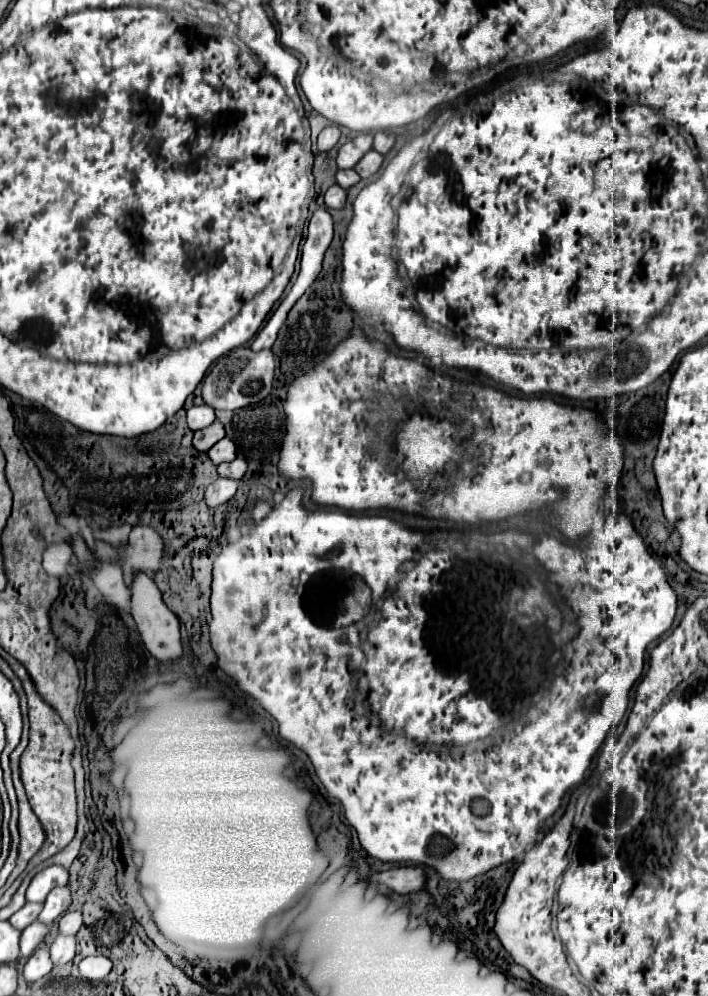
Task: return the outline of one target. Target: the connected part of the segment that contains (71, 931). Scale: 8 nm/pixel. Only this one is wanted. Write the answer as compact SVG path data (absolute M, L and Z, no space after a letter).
M65 912L59 920L59 932L63 936L75 936L81 926L83 926L81 912Z

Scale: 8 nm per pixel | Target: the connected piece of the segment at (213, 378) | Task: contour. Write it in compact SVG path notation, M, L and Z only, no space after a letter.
M241 346L231 350L227 356L219 358L209 374L203 380L203 400L207 406L215 410L239 410L249 404L255 404L269 396L275 374L275 354L273 350L251 350L249 346Z

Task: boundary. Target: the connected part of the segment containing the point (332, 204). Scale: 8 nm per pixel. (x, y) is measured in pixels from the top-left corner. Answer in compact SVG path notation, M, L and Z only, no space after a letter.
M337 184L331 186L325 192L325 204L327 204L327 208L343 208L345 198L347 198L347 192L341 186L337 186Z

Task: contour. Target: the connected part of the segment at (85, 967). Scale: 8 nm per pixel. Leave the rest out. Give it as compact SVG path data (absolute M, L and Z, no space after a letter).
M89 956L79 962L79 972L87 980L103 980L111 972L111 960L105 956Z

